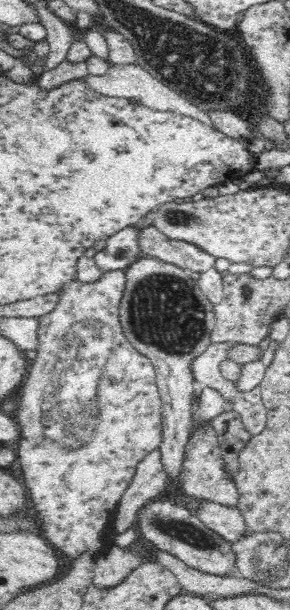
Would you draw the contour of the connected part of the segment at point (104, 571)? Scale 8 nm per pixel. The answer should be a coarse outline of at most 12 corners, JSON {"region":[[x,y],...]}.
{"region":[[113,544],[97,556],[92,585],[117,587],[141,565],[129,548]]}

